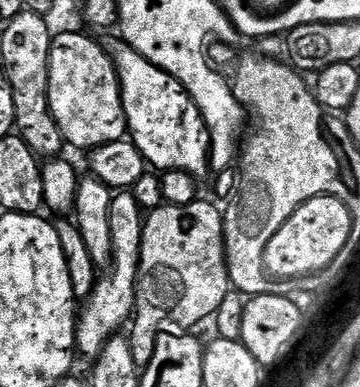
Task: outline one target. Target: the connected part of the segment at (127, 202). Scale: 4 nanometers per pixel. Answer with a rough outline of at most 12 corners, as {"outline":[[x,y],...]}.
{"outline":[[133,191],[112,202],[114,259],[78,316],[97,358],[131,323],[146,225]]}

